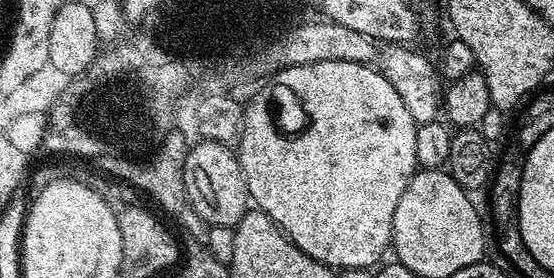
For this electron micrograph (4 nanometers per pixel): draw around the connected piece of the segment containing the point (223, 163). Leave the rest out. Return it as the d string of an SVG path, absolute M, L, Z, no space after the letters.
M210 139L194 142L185 154L181 170L189 204L209 227L231 227L250 210L251 200L243 169L232 146L216 143Z

